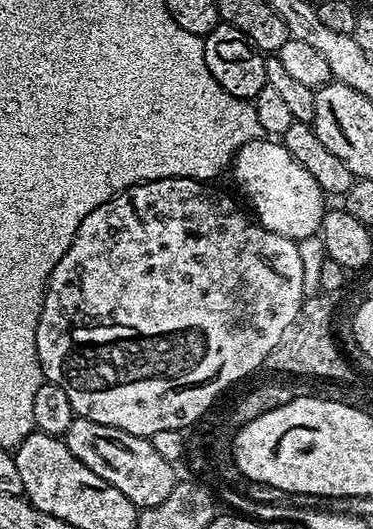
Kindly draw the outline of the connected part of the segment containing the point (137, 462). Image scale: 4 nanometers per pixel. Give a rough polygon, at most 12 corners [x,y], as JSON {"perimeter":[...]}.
{"perimeter":[[75,416],[68,451],[139,511],[172,495],[147,438]]}

